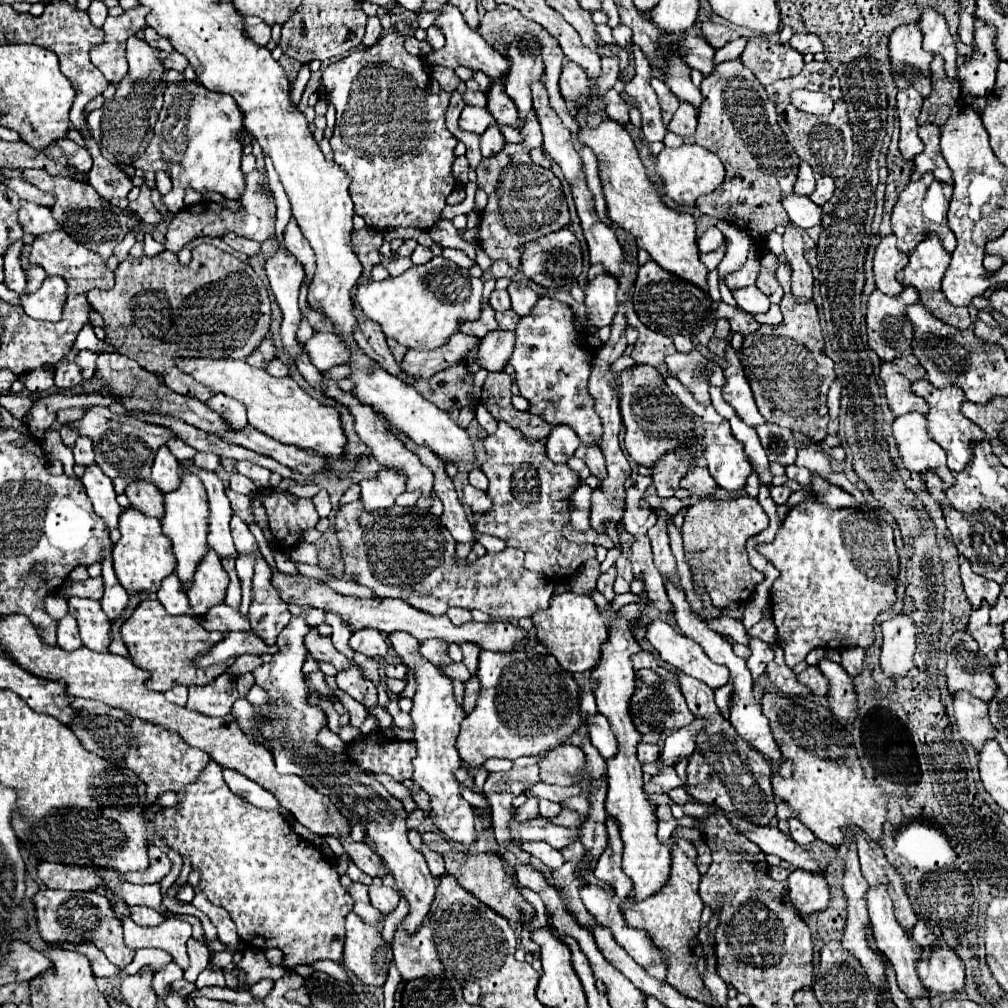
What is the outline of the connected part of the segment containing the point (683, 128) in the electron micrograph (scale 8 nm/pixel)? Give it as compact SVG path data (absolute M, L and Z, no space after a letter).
M681 102L675 116L671 118L667 130L679 136L693 136L697 128L697 110L687 102Z

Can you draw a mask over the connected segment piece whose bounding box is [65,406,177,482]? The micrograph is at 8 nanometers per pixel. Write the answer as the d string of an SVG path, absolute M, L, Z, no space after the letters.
M107 406L87 408L81 420L67 422L65 426L71 426L71 430L79 430L79 436L87 436L93 440L95 462L103 470L103 474L107 474L109 478L121 476L127 482L137 480L137 478L149 480L151 464L153 464L157 448L177 436L167 426L149 424L149 422L143 422L143 420L139 420L135 416L127 416L127 414L117 414L117 412L111 412L111 408L107 408Z

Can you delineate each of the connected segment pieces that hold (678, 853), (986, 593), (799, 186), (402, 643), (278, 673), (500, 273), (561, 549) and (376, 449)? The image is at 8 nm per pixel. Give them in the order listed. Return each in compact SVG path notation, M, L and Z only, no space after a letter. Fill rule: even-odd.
M681 838L671 846L671 872L663 890L655 892L645 900L637 900L635 894L629 894L621 902L621 912L627 926L647 930L653 942L657 944L657 948L667 956L669 960L667 984L671 984L677 992L681 992L687 998L713 1006L715 1002L711 1002L713 1000L711 992L697 976L697 958L701 956L701 944L697 940L697 932L703 910L703 900L697 894L699 882L701 882L701 874L697 870L697 850L691 842Z
M959 558L959 564L961 564L961 580L963 580L963 586L965 586L965 594L969 598L969 602L979 608L981 604L989 604L993 606L997 602L997 596L1001 592L999 584L997 582L991 582L979 574L975 574L967 562L967 558Z
M801 162L797 182L795 182L795 192L809 196L815 190L815 174L807 162Z
M395 632L389 636L391 646L401 656L403 664L413 668L417 683L417 694L413 696L411 718L415 722L415 744L417 756L413 760L415 774L413 780L429 794L431 798L431 818L435 826L451 840L471 844L475 840L475 822L473 822L473 808L463 800L461 786L455 782L455 770L461 768L461 758L455 748L455 740L459 734L459 724L465 718L463 708L457 706L453 700L452 680L428 660L419 658L419 641L411 638L407 632Z
M303 606L303 614L293 616L289 624L281 630L277 638L279 652L273 654L273 660L253 670L255 683L263 686L269 692L271 698L285 698L287 702L279 702L279 708L269 708L269 704L255 706L255 716L259 720L261 734L273 744L273 758L279 774L297 774L301 776L309 786L317 788L321 794L329 796L333 804L339 808L339 812L349 818L351 824L363 824L367 830L367 836L377 844L377 854L385 860L385 868L395 876L397 890L407 898L409 902L409 914L403 920L403 926L409 932L415 932L419 928L419 922L429 912L431 900L435 896L435 880L423 860L423 854L417 852L409 840L407 840L407 814L403 804L397 798L391 798L391 794L373 778L367 774L353 776L353 770L345 770L339 756L331 756L319 744L315 742L317 732L327 724L325 714L317 706L307 704L309 690L303 682L301 666L307 656L305 648L305 636L311 630L307 624L307 614L311 606Z
M495 260L491 266L489 266L489 270L487 272L483 272L483 280L499 280L499 278L511 278L513 274L515 274L517 270L515 268L511 268L507 262L503 262L503 260Z
M499 422L497 432L485 438L485 450L487 450L489 460L481 466L481 470L489 478L487 496L491 498L493 506L487 514L477 514L475 518L475 528L481 534L497 536L505 540L507 546L521 548L525 552L525 568L535 570L535 572L545 572L547 578L551 580L573 576L573 572L577 572L583 562L587 562L589 558L595 558L593 544L573 544L565 540L563 536L563 526L569 522L571 496L581 480L577 472L567 468L567 464L551 462L541 442L527 442L527 438L523 438L523 434L519 434L519 430L515 430L513 426L507 426L507 422Z
M323 380L323 384L325 384L325 394L327 394L329 398L333 398L333 400L337 400L337 402L341 402L343 406L349 408L349 412L351 412L351 416L353 416L353 420L355 420L355 432L357 432L357 436L361 438L361 442L365 442L365 444L369 446L371 456L373 456L381 466L405 474L405 486L407 486L407 490L411 490L411 492L413 492L413 490L419 490L421 496L429 496L429 494L433 492L433 474L431 474L431 470L427 470L427 466L423 466L423 462L419 460L419 456L413 454L411 450L407 450L407 446L403 446L403 442L399 442L399 438L395 438L395 434L391 434L391 430L387 430L385 422L379 420L377 412L375 412L371 406L361 404L351 392L341 392L341 390L337 388L337 382L333 382L333 380Z

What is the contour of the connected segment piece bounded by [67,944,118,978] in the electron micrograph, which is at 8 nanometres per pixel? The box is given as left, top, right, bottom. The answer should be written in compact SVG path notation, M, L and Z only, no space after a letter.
M79 944L79 946L67 946L77 952L83 952L91 964L91 969L97 977L112 977L118 973L118 967L111 964L107 957L94 944Z

